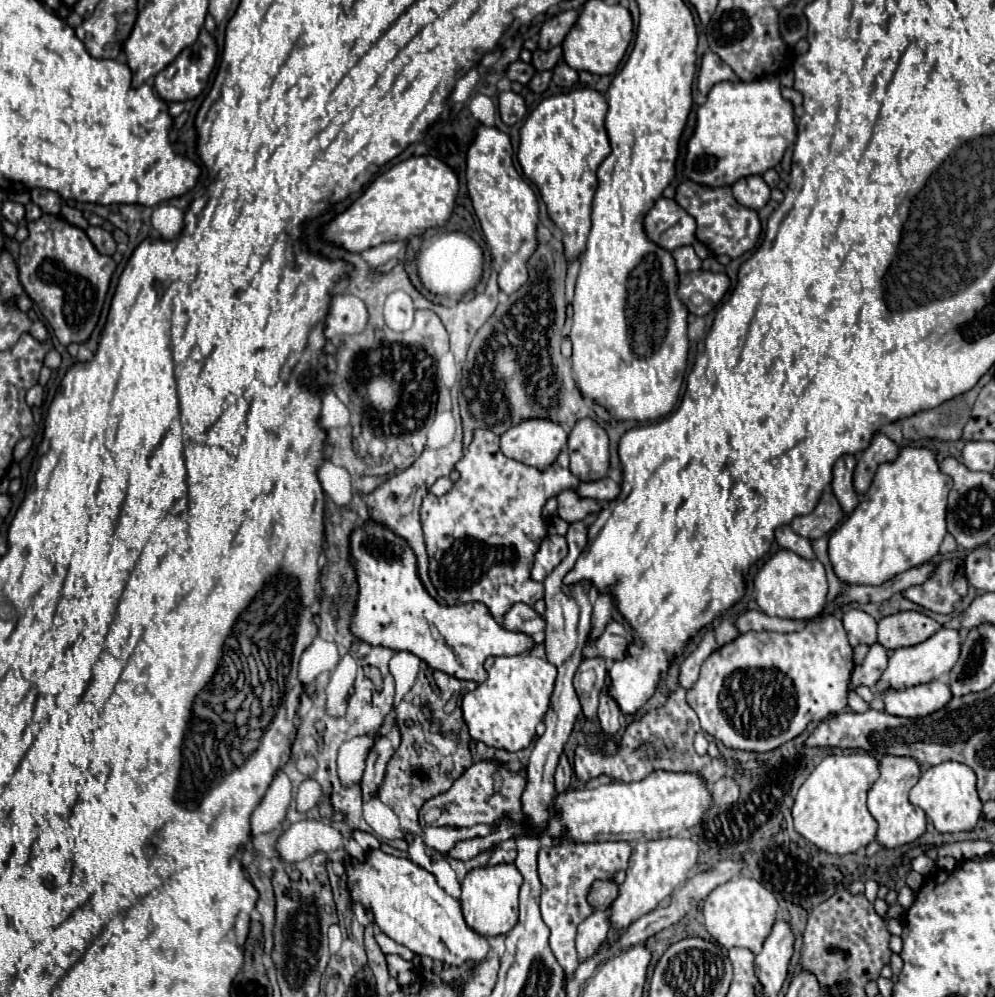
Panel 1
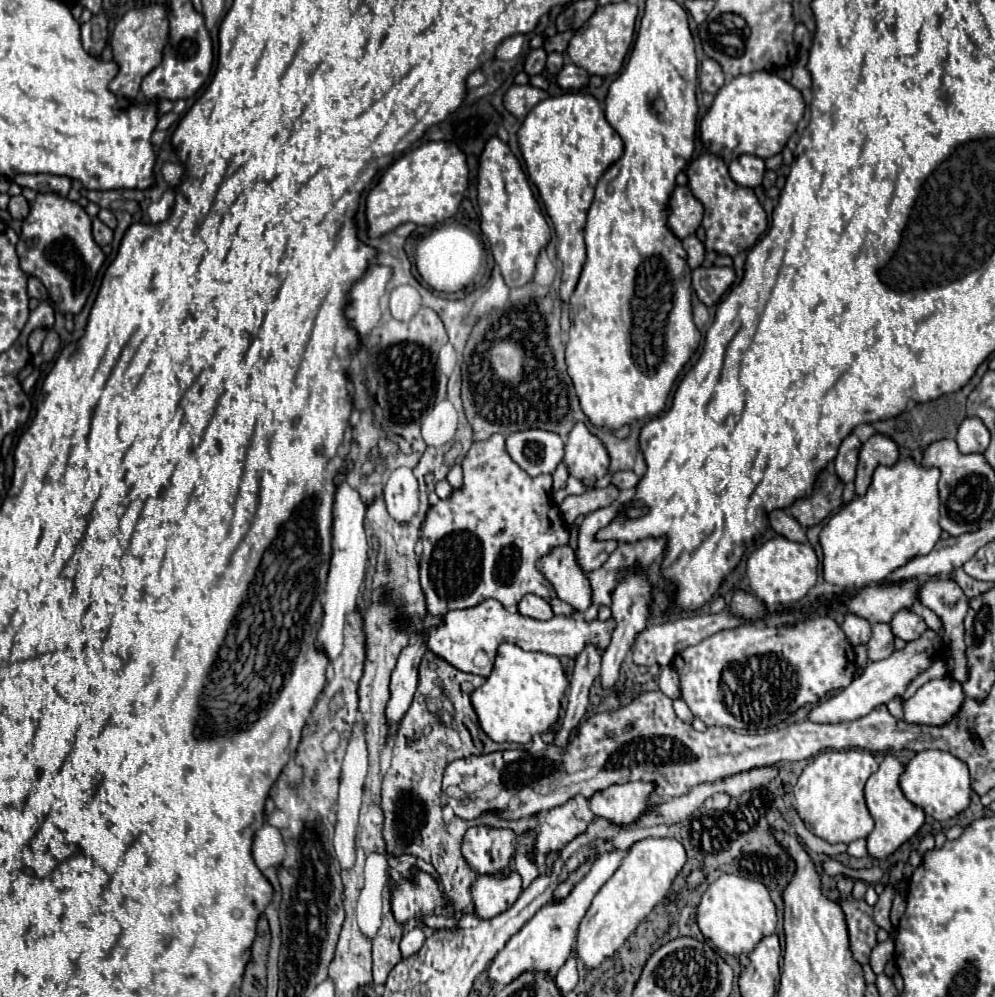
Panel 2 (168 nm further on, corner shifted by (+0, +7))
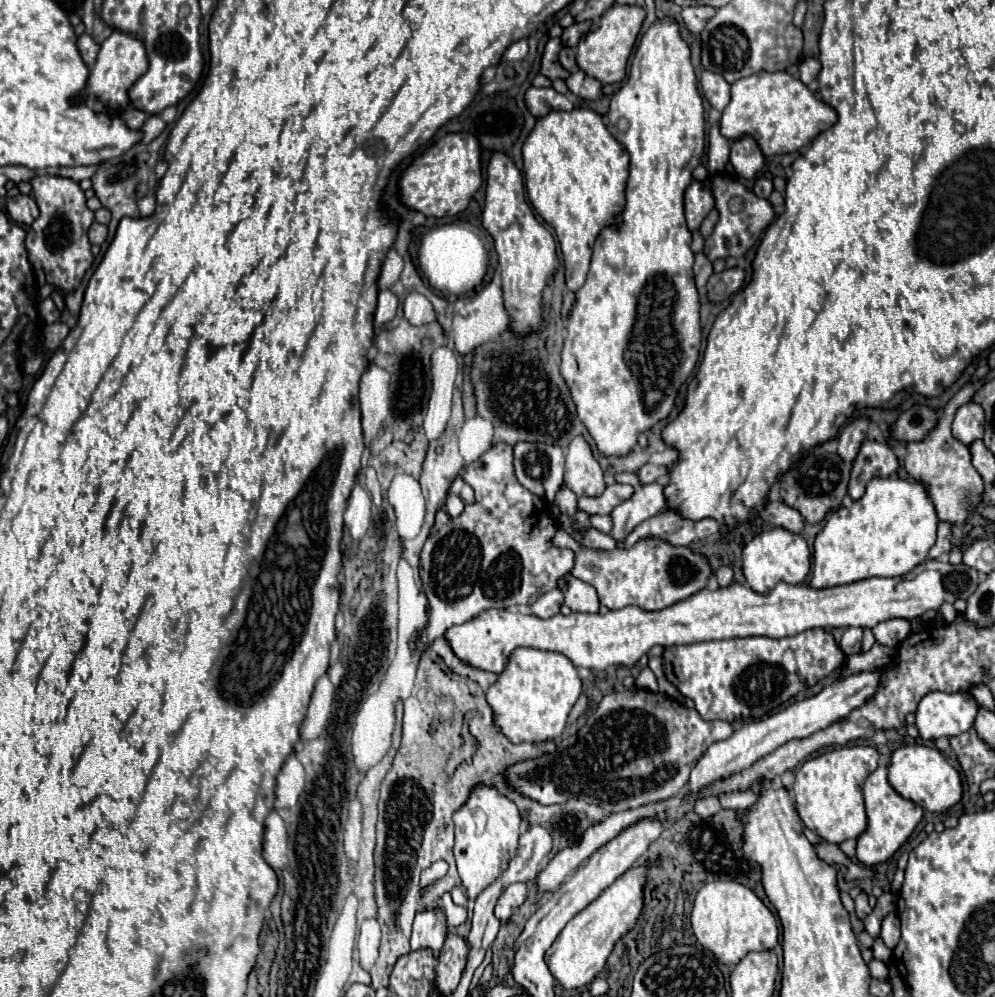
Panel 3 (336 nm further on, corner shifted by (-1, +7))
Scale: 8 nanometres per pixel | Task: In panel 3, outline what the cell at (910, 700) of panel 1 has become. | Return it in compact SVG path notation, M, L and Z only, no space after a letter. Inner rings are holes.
M928 692L916 710L916 728L922 740L956 736L972 728L978 702L970 692Z

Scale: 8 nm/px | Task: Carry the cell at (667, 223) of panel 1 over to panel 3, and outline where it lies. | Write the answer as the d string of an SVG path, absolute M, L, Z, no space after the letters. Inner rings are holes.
M692 180L692 184L686 188L684 194L684 212L686 212L686 224L688 230L694 232L700 228L700 222L706 218L706 214L714 208L714 198L710 190L698 182Z

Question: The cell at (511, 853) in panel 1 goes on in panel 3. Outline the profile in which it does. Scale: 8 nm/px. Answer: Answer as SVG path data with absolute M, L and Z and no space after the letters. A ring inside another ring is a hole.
M478 786L472 790L466 806L462 806L454 814L454 824L454 858L458 874L466 888L468 900L474 900L476 894L490 886L504 872L504 866L508 866L508 858L512 858L512 850L516 850L516 842L520 836L520 814L518 808L508 798L500 796L496 788Z

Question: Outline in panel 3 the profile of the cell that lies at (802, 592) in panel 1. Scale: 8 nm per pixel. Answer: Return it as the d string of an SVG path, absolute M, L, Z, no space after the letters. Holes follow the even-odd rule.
M772 528L758 534L742 550L742 568L746 582L758 594L768 594L778 582L802 584L810 574L810 550L800 534L788 534L788 530Z

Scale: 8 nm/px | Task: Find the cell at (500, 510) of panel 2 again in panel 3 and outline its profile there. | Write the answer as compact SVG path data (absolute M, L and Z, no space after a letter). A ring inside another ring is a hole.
M506 442L494 444L478 460L466 464L460 478L474 488L474 502L466 504L460 516L450 516L446 510L436 512L436 522L420 554L420 580L428 598L428 620L424 626L426 646L444 634L450 626L468 622L486 608L514 608L532 604L540 594L556 588L556 580L572 570L574 552L554 546L558 524L548 508L548 522L540 520L540 498L520 486L512 466L512 446Z

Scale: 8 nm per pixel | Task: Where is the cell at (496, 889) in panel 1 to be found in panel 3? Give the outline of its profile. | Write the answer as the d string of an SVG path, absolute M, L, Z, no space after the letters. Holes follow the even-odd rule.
M522 882L510 884L510 886L502 892L502 896L498 898L498 902L496 902L496 906L494 906L496 918L502 920L502 922L506 922L506 920L510 918L510 914L512 914L518 906L522 906L522 902L526 900L526 894L528 894L526 884L522 884Z

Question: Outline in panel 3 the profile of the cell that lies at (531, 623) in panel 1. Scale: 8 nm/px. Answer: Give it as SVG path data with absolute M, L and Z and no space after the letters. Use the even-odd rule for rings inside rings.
M554 588L552 592L542 594L534 604L530 604L530 610L538 618L552 618L552 616L556 616L560 612L562 602L564 602L564 596L560 594L558 588Z

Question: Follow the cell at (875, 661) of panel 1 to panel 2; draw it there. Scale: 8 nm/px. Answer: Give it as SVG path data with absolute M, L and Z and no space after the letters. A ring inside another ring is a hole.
M875 624L873 626L873 634L871 640L867 642L867 650L869 650L869 660L883 660L889 658L893 654L893 632L889 624Z

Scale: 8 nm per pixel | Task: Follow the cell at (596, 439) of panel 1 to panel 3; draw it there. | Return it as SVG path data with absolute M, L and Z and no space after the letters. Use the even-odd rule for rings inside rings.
M576 436L566 448L564 484L576 496L598 496L606 488L604 472L584 436Z

